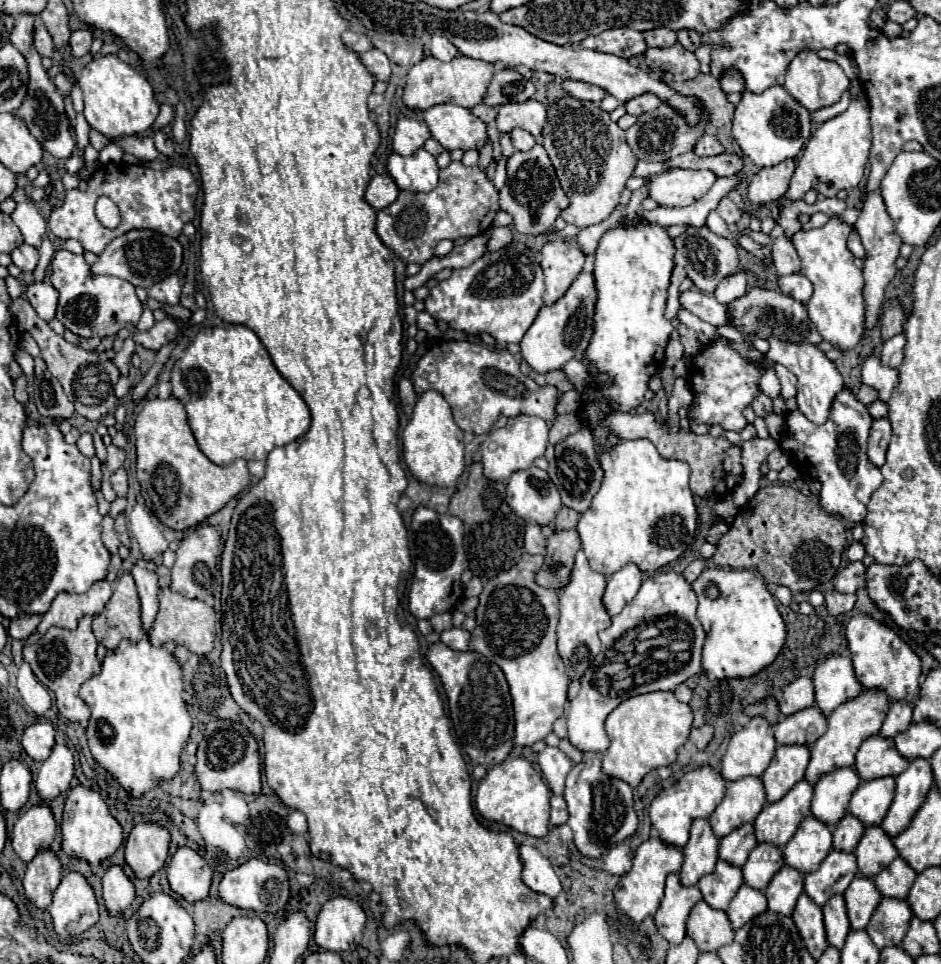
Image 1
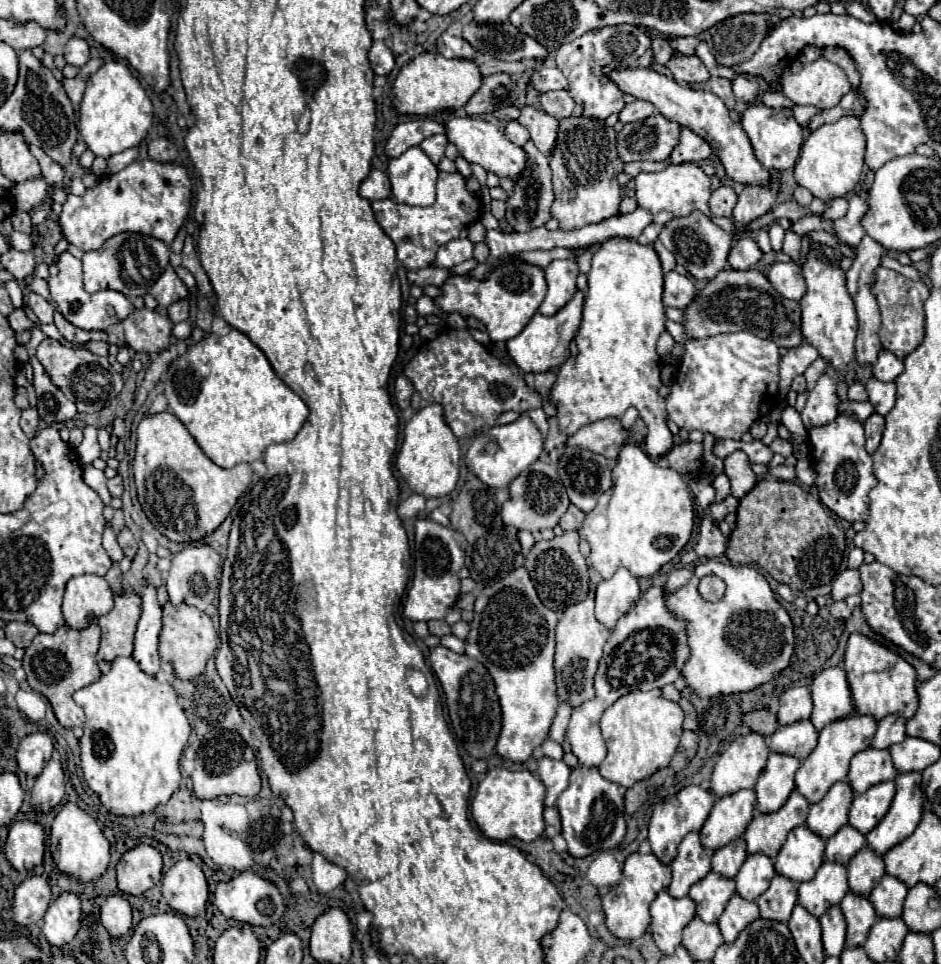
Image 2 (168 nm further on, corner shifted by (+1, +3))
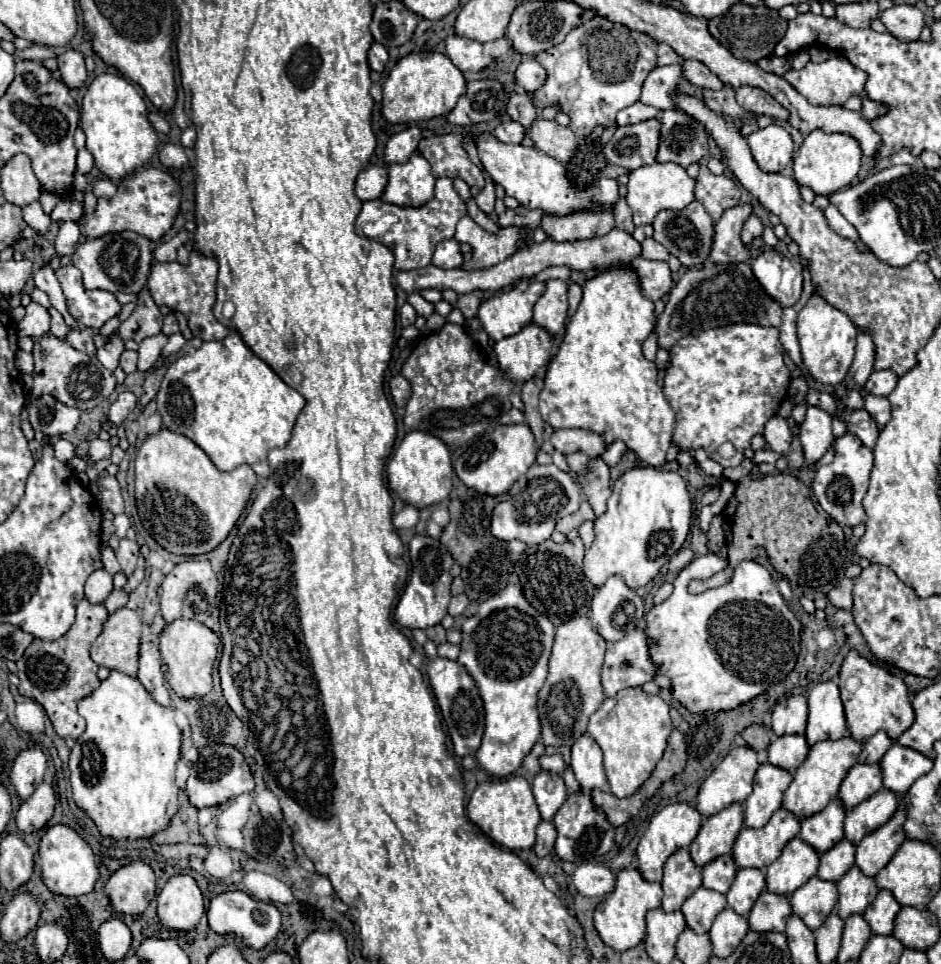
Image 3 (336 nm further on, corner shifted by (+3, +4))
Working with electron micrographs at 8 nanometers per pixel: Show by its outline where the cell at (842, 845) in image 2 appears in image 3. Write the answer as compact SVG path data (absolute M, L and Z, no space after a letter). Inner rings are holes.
M847 838L839 840L831 850L821 854L821 866L817 876L823 880L839 882L843 874L855 864L855 844Z

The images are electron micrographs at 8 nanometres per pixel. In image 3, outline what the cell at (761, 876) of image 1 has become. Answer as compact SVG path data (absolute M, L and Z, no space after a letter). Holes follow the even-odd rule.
M741 868L737 872L737 878L727 892L727 904L737 914L749 914L759 894L767 888L765 874L759 868Z

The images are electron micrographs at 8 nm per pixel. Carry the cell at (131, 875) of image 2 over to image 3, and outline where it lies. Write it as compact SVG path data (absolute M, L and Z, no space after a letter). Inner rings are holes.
M135 860L127 866L121 866L117 872L111 874L105 892L111 900L115 914L141 914L155 898L157 878L153 868L143 862Z

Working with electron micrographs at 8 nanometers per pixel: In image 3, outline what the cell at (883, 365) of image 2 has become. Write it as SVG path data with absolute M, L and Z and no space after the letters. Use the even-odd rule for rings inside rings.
M875 370L871 372L865 390L879 394L879 396L889 396L893 392L893 388L897 386L897 374L893 370Z

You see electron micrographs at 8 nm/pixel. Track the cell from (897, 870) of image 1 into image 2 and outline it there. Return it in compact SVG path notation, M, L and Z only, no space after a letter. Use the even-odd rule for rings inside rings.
M885 875L881 883L871 891L869 901L873 903L875 913L879 917L895 919L895 917L901 917L905 895L907 895L907 887L899 879Z

